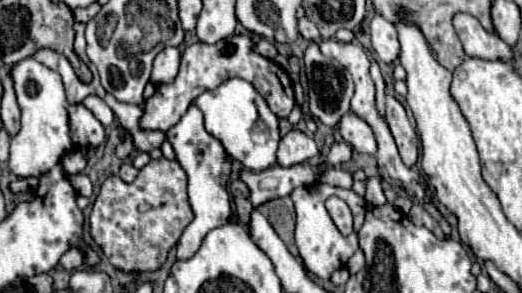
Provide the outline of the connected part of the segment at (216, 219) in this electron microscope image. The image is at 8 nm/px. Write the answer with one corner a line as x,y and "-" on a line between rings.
191,103
187,113
181,117
181,121
167,131
167,139
171,141
171,145
177,153
177,161
181,163
181,167
185,169
185,173
189,177
189,203
195,213
195,219
185,227
185,231
177,243
177,259
185,261
185,259
191,259
199,251
201,241
205,239
205,235
211,229
221,227
221,225
229,223
229,219
231,219
229,195
225,191
231,163
225,159
227,153
225,153
223,145
205,131
203,113
199,111
199,107
195,103

